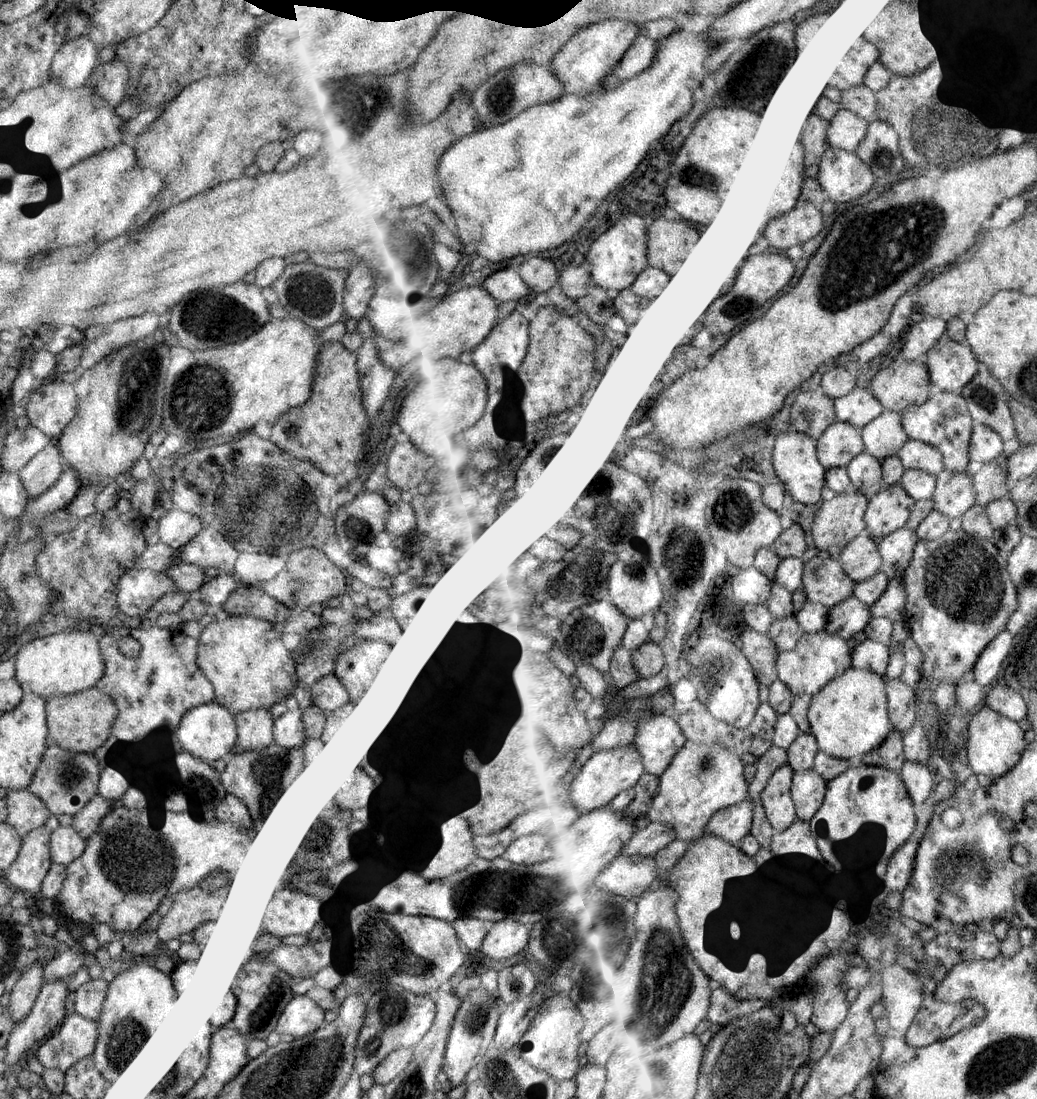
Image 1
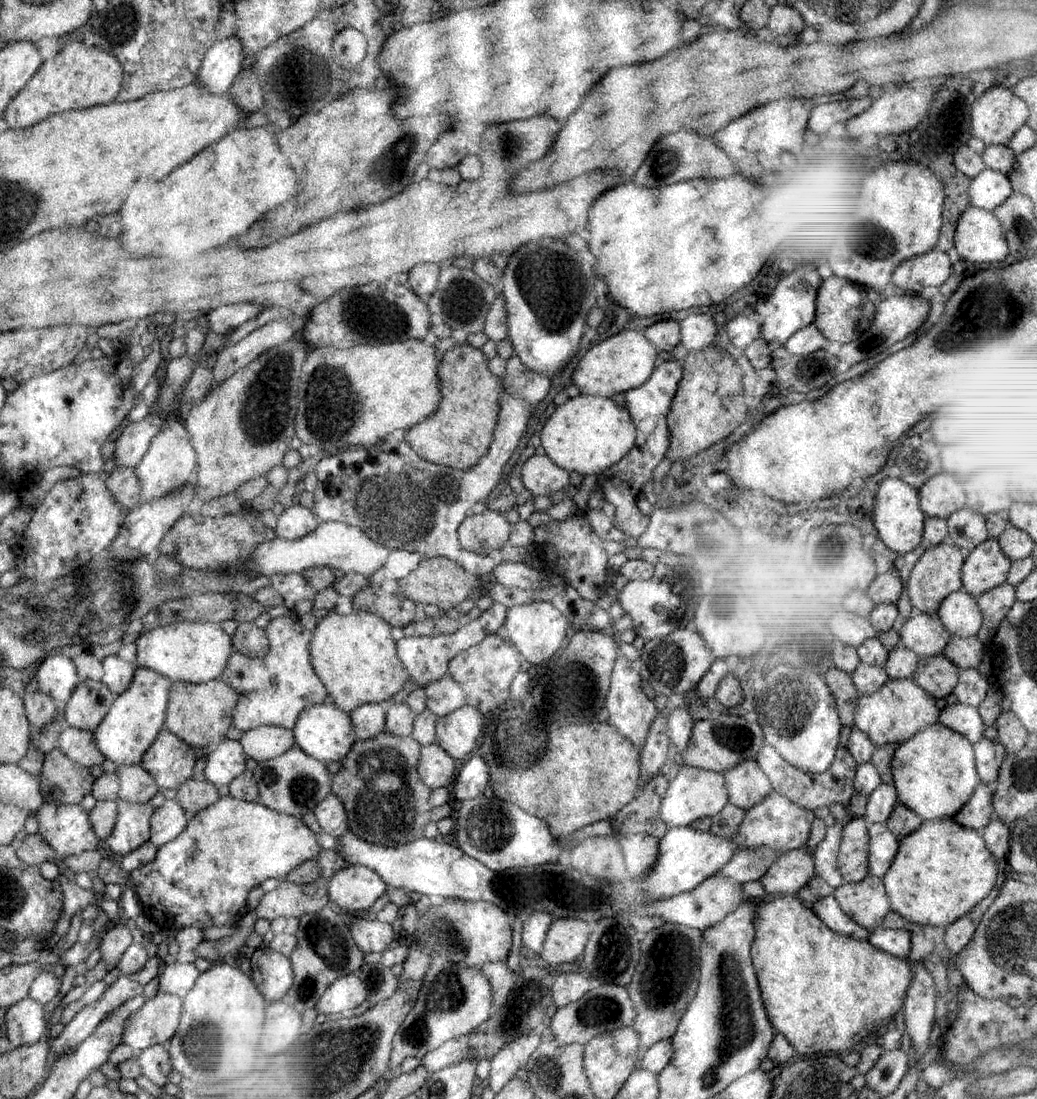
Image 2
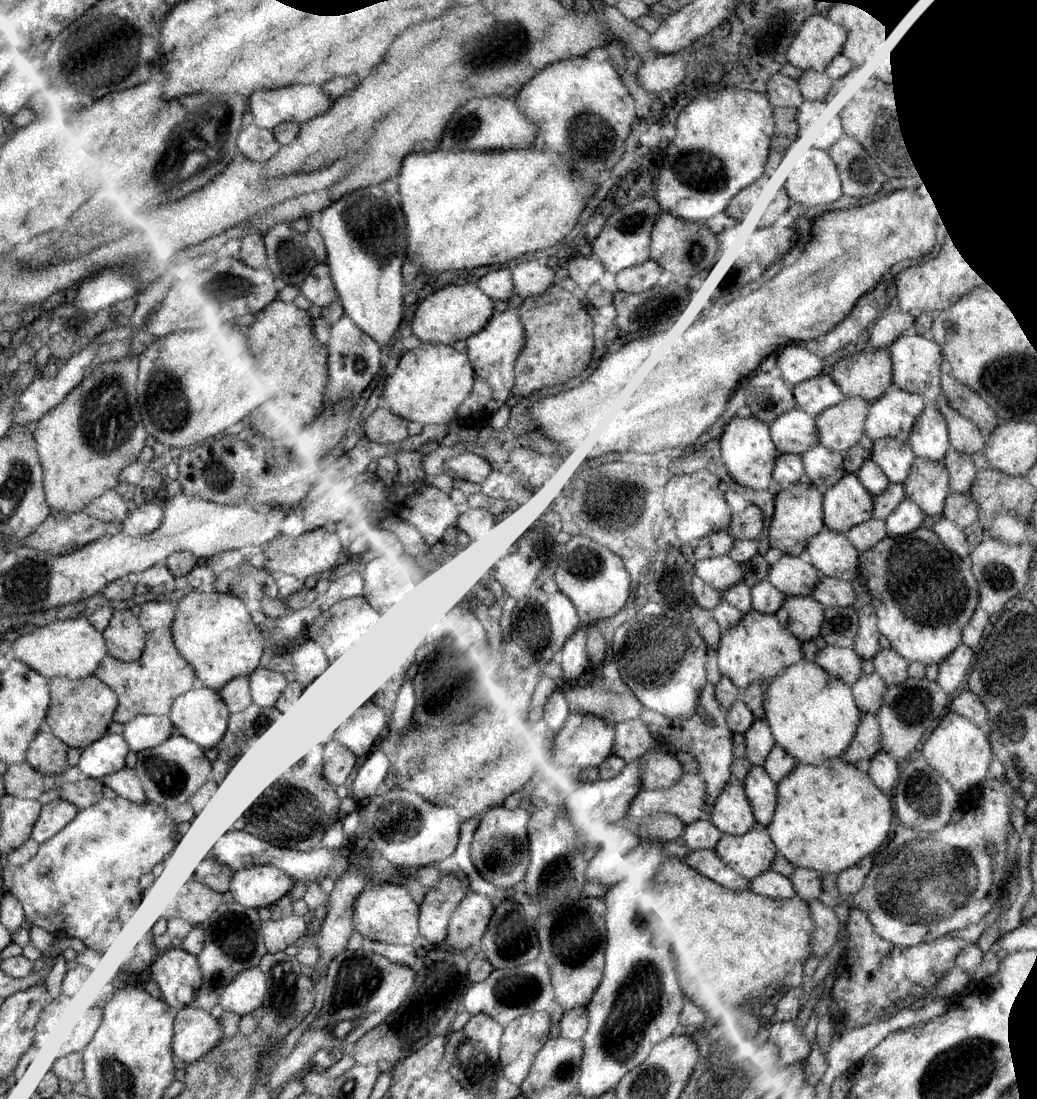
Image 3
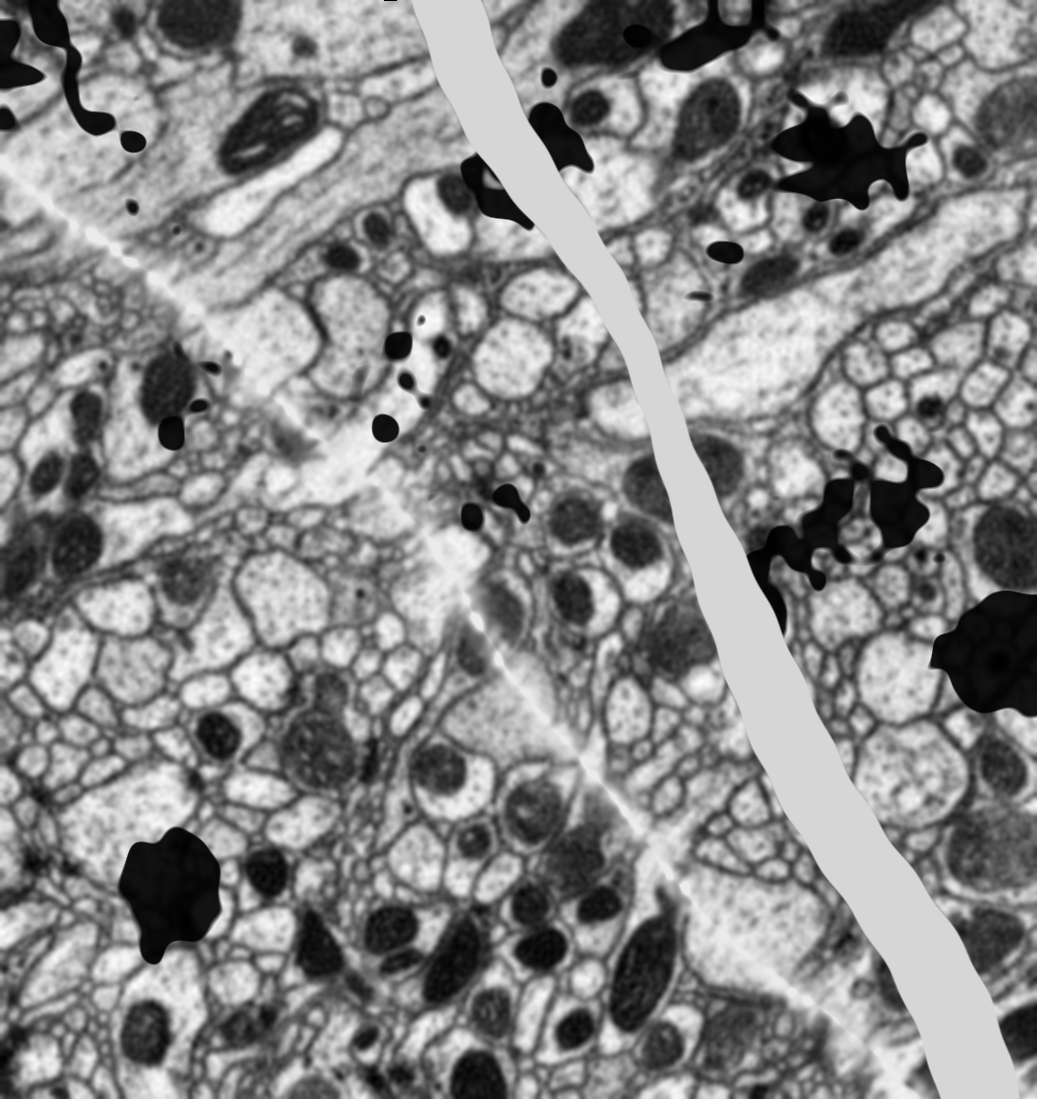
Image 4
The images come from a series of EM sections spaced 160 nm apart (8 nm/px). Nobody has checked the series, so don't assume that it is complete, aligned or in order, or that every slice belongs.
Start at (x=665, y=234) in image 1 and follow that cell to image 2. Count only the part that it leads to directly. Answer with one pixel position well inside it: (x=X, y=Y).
(x=843, y=311)

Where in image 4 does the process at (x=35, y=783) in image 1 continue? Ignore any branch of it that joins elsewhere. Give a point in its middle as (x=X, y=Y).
(x=96, y=705)

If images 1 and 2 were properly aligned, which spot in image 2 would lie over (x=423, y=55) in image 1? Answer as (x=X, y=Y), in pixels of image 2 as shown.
(x=598, y=97)

